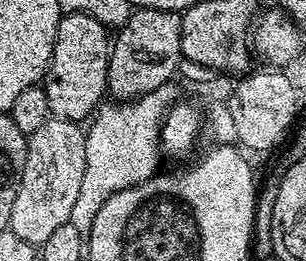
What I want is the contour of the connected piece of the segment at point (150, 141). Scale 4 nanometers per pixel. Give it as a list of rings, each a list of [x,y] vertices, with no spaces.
[[[161,87],[138,99],[110,101],[110,104],[107,102],[99,106],[89,124],[91,127],[86,131],[84,182],[80,184],[80,193],[77,194],[69,220],[69,223],[76,225],[76,229],[89,233],[100,205],[104,205],[108,197],[159,174],[158,147],[160,151],[162,121],[168,110],[167,93],[167,88]]]

